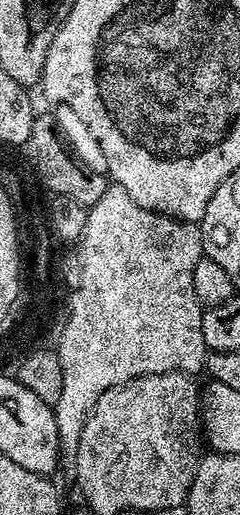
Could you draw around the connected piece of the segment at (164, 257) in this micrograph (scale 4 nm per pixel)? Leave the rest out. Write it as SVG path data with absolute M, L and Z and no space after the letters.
M111 182L105 194L101 194L94 206L87 209L81 239L79 249L85 258L82 260L82 291L75 295L74 315L65 316L62 321L63 333L57 343L61 362L61 398L57 398L53 405L57 434L67 436L67 442L59 442L59 451L67 458L74 458L77 454L87 416L105 390L149 374L202 373L209 355L205 334L201 334L201 318L205 309L193 294L193 266L204 259L203 233L198 223L150 212L145 206L133 202L120 184Z

